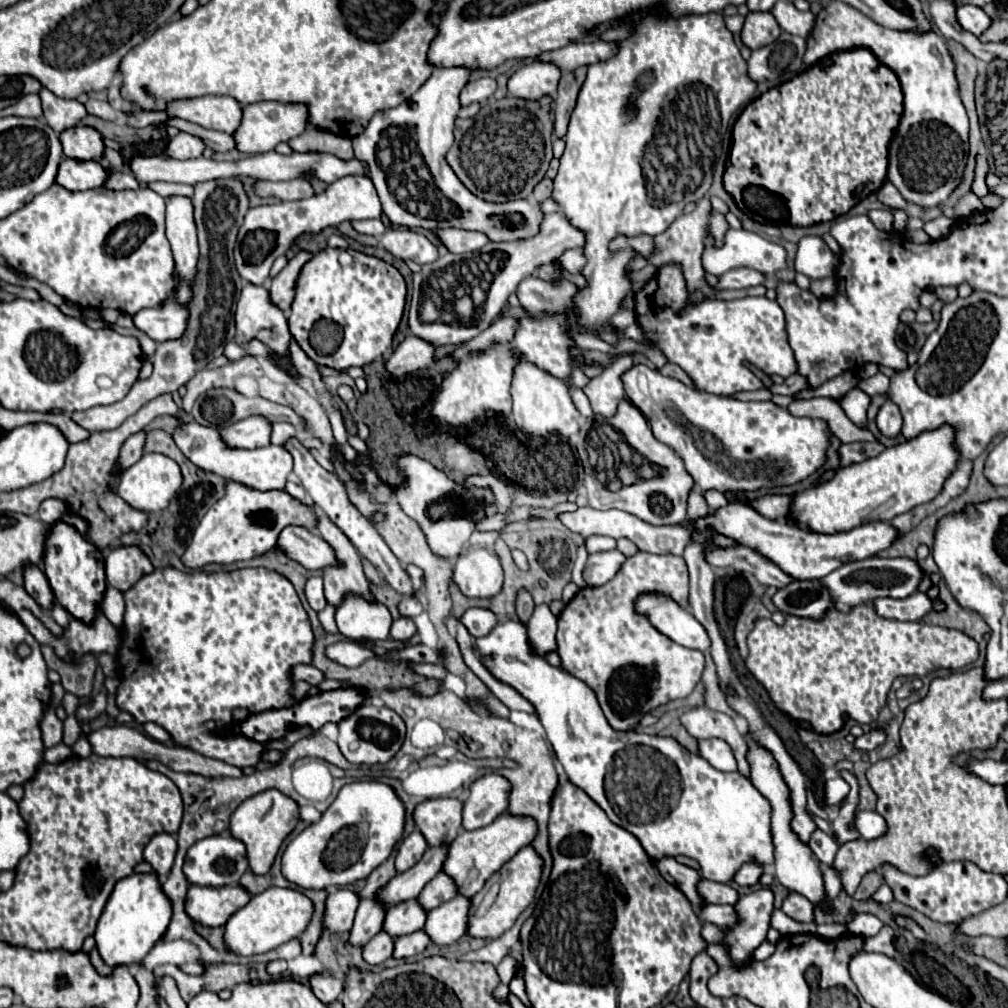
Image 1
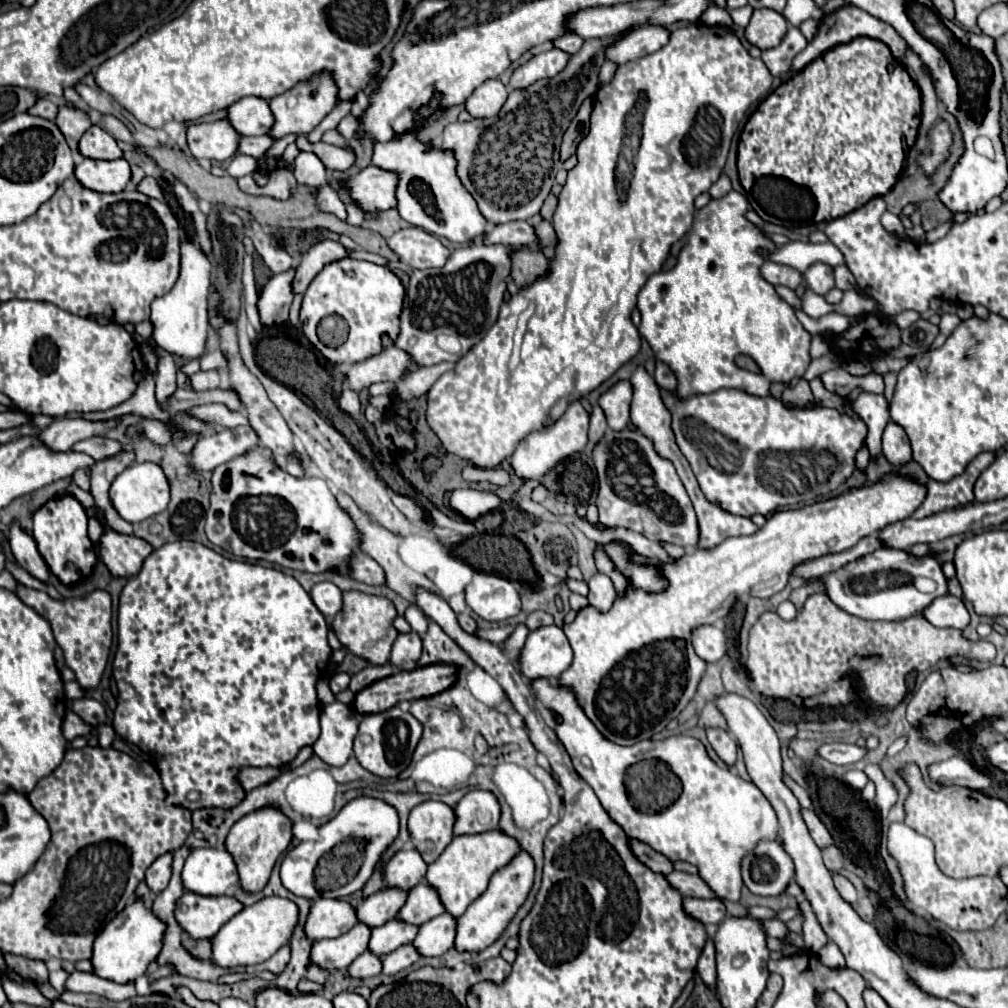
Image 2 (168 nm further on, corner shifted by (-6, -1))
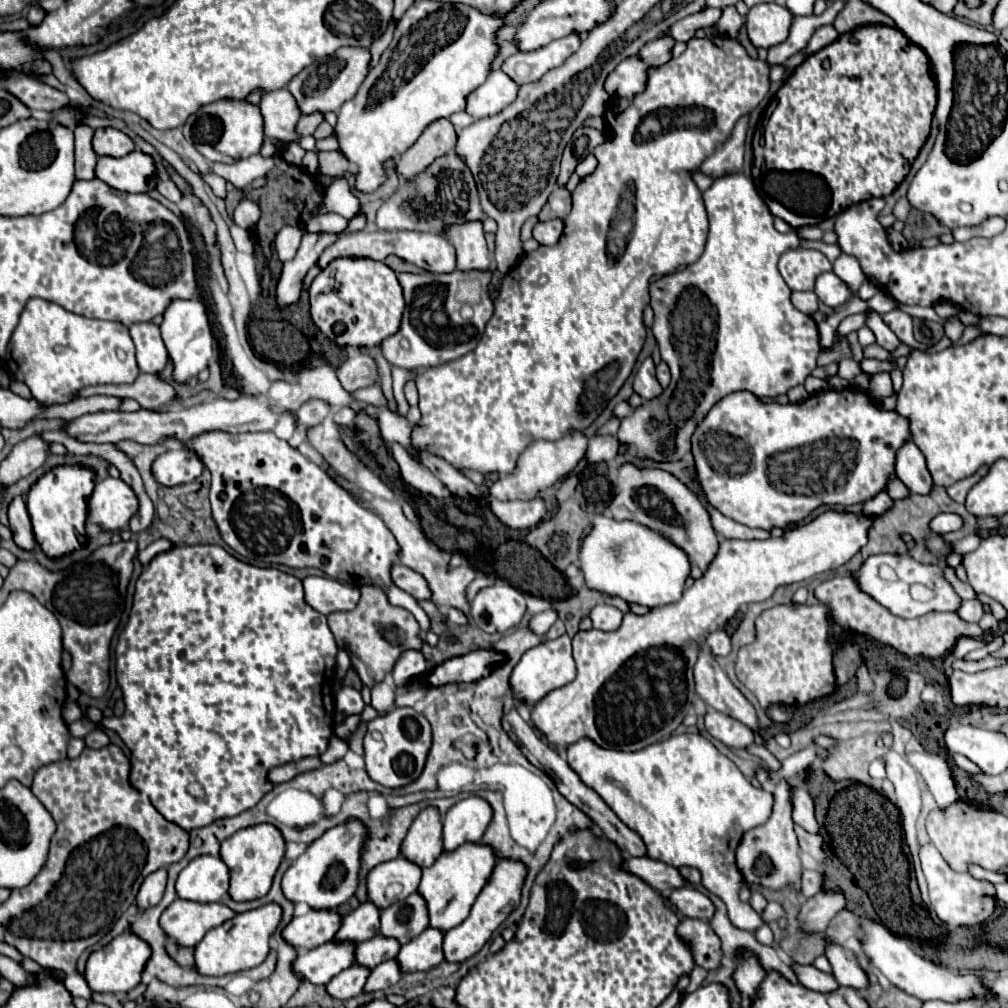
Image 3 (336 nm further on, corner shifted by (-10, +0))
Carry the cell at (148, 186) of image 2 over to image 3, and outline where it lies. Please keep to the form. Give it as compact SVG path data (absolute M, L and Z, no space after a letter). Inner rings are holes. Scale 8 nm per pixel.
M168 179L168 181L158 181L156 189L158 189L166 199L170 199L170 201L174 201L174 203L180 203L180 199L182 199L182 191L180 191L170 179Z

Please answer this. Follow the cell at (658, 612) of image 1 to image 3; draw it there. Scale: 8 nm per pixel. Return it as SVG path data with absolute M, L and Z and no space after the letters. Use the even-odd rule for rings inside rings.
M714 631L708 635L706 639L710 651L716 655L716 657L724 657L730 653L730 637L726 631Z

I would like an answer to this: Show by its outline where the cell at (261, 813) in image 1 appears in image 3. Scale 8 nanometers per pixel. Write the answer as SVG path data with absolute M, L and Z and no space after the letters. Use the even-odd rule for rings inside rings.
M260 823L248 829L240 829L232 837L228 837L220 845L220 859L228 865L230 871L230 897L234 901L254 901L258 897L264 897L270 891L274 873L284 857L286 843L280 835L280 831L274 825Z

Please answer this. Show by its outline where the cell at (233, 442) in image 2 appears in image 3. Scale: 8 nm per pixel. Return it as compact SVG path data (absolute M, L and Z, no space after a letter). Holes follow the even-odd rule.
M170 449L156 457L156 461L152 463L152 473L164 487L190 483L202 473L202 469L202 461L186 449Z

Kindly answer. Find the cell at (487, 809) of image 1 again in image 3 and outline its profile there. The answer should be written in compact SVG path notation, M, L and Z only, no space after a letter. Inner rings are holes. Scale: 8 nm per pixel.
M466 797L458 801L442 819L444 851L454 851L460 845L480 843L488 823L492 821L492 807L480 797Z

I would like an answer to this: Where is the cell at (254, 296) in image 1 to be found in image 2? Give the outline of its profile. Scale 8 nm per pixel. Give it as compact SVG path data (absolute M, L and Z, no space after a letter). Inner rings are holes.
M294 270L276 274L260 290L256 308L260 314L262 326L274 326L280 322L288 322L288 310L294 298L292 276L294 276Z

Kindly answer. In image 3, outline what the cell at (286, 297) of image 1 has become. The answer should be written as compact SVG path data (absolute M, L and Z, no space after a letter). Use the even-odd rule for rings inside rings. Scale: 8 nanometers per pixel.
M358 231L352 235L342 235L336 243L324 249L318 265L326 267L336 257L370 257L376 261L384 261L388 255L396 255L430 273L452 273L456 269L456 251L452 249L452 243L442 235L418 231Z

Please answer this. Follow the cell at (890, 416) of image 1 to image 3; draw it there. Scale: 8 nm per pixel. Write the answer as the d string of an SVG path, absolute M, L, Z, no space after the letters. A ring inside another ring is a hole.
M912 441L896 453L896 475L912 493L918 495L928 495L934 487L934 481L926 469L926 459Z

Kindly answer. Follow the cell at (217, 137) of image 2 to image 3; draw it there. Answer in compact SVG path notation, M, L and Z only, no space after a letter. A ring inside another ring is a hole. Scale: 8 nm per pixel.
M216 101L212 105L204 105L192 117L188 117L182 133L198 153L202 153L208 161L218 163L236 163L244 157L256 155L266 141L260 107L248 101Z

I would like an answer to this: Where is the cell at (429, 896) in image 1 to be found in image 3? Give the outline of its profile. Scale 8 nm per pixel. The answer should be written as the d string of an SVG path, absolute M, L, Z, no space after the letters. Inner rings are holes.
M418 893L380 911L380 935L396 939L400 945L418 937L428 927L426 903Z

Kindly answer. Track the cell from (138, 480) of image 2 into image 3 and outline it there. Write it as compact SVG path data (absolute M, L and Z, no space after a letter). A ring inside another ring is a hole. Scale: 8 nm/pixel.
M114 477L100 481L88 499L88 523L100 529L120 531L136 511L138 499L134 491L122 479Z

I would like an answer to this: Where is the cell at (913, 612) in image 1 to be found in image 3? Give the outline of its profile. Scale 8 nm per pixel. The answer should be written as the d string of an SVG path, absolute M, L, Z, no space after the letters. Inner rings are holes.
M978 599L962 601L962 607L958 609L958 615L960 615L964 621L974 621L974 623L978 623L984 613L986 613L986 611L984 611L984 605L982 605L982 601L978 601Z

